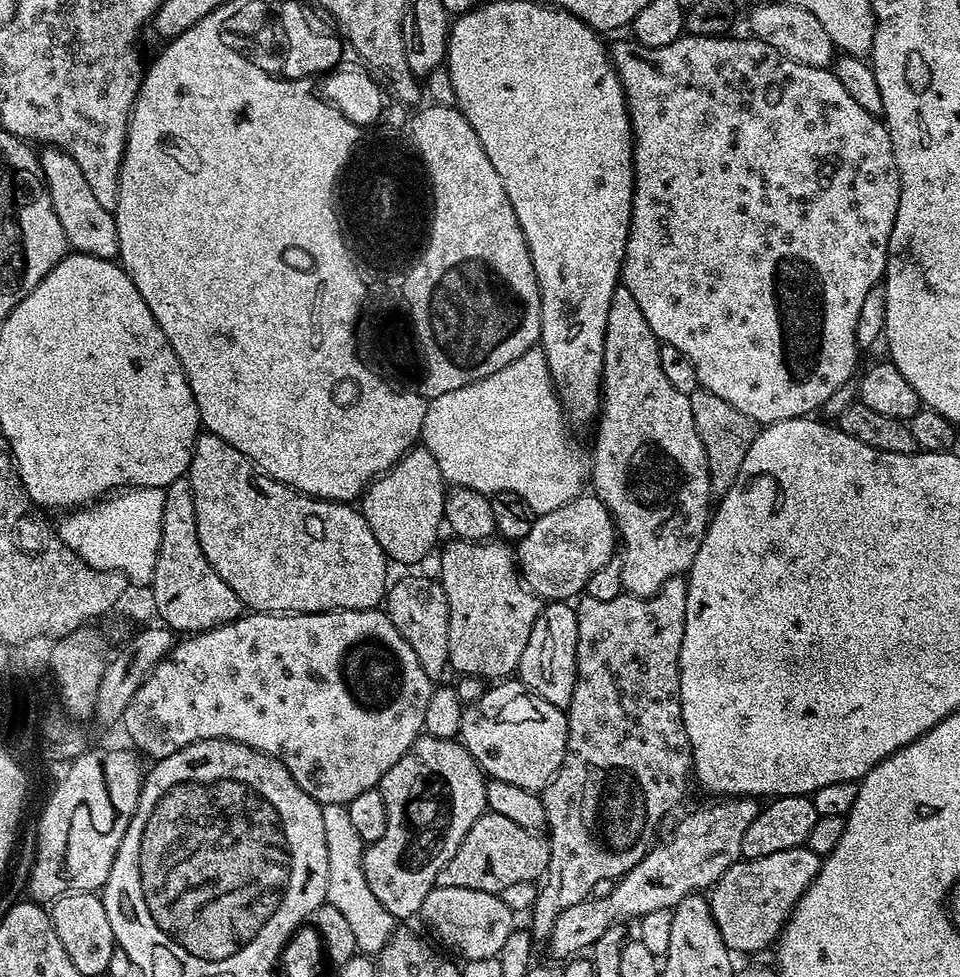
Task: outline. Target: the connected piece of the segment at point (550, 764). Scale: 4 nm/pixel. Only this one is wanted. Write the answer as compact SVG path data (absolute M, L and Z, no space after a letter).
M508 678L493 683L482 698L465 707L459 739L491 779L539 793L564 761L568 718L565 709L550 706L546 698L531 692L519 679Z

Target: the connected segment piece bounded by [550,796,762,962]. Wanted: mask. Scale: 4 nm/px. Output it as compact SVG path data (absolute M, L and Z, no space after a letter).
M734 796L713 799L713 804L696 808L676 824L672 837L665 844L657 843L625 876L612 886L606 898L589 898L570 906L554 922L550 937L552 952L557 961L587 953L610 926L639 916L652 916L655 912L667 913L688 895L711 889L726 874L726 870L741 859L742 838L750 822L758 818L762 804L751 796Z

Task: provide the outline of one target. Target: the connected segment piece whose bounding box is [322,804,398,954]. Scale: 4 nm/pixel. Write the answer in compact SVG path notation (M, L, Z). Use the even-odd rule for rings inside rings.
M326 804L322 807L322 822L326 826L326 854L328 855L328 899L327 903L334 906L334 910L346 918L346 923L350 925L350 930L354 933L354 942L357 949L364 954L378 954L386 946L386 942L397 931L398 921L395 916L386 910L374 898L370 891L370 886L366 883L366 874L364 873L364 849L366 845L362 838L358 838L358 830L354 830L354 825L350 822L350 814L347 807L343 804Z

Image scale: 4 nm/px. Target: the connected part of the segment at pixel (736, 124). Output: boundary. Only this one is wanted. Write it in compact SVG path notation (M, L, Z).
M687 34L679 36L670 46L658 46L657 48L647 48L637 44L635 39L620 40L616 45L611 45L610 55L612 65L616 68L616 73L624 83L624 97L628 103L628 116L632 119L632 169L634 170L634 190L632 191L632 221L628 231L628 241L624 251L624 267L622 269L623 287L634 294L638 301L638 306L642 314L646 317L646 322L650 322L650 330L654 330L657 340L661 344L675 346L694 362L694 370L698 373L700 387L710 390L710 394L718 394L718 398L730 402L734 410L742 410L751 420L755 420L757 425L767 426L777 424L783 420L799 420L813 415L815 410L823 409L824 403L834 394L834 390L845 387L849 383L848 379L852 376L852 371L856 368L856 327L858 326L858 314L862 310L862 302L870 290L877 287L884 279L886 262L888 261L888 243L890 242L890 230L894 230L894 222L898 214L898 202L900 201L900 175L898 166L894 158L894 146L890 142L888 127L884 125L883 119L874 114L867 113L858 106L857 102L851 98L849 91L838 82L835 71L828 68L815 68L806 66L802 62L794 62L786 58L774 46L755 38L748 40L732 40L731 35L726 36L689 36Z

